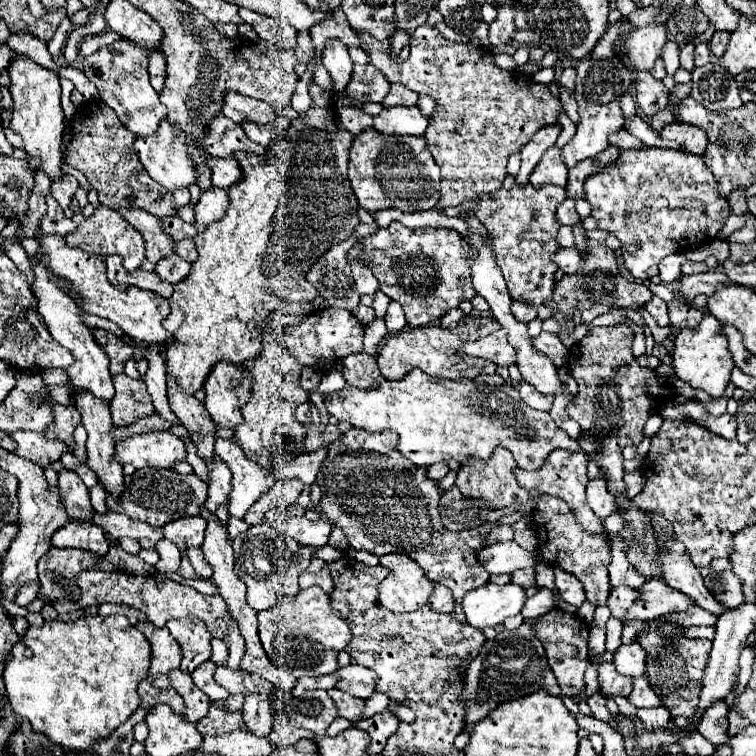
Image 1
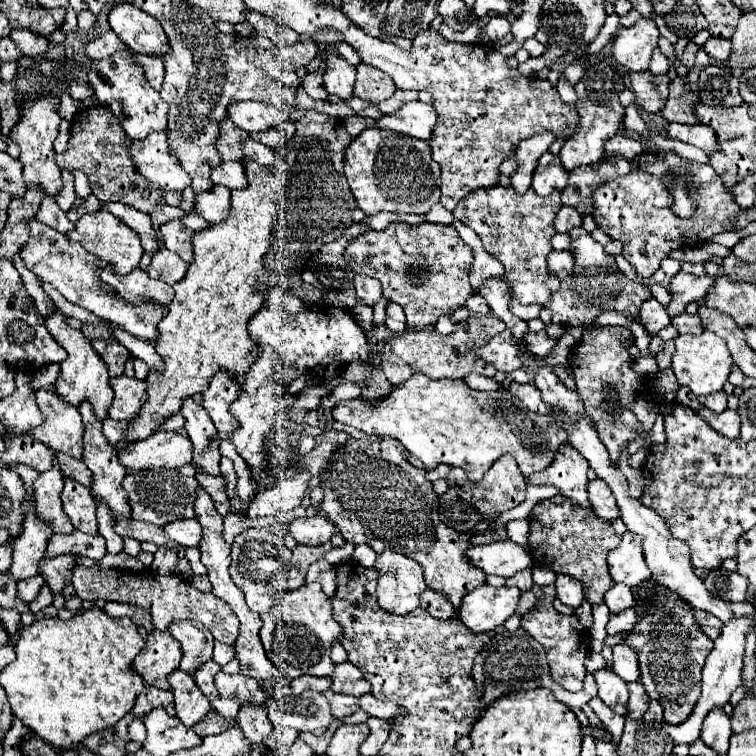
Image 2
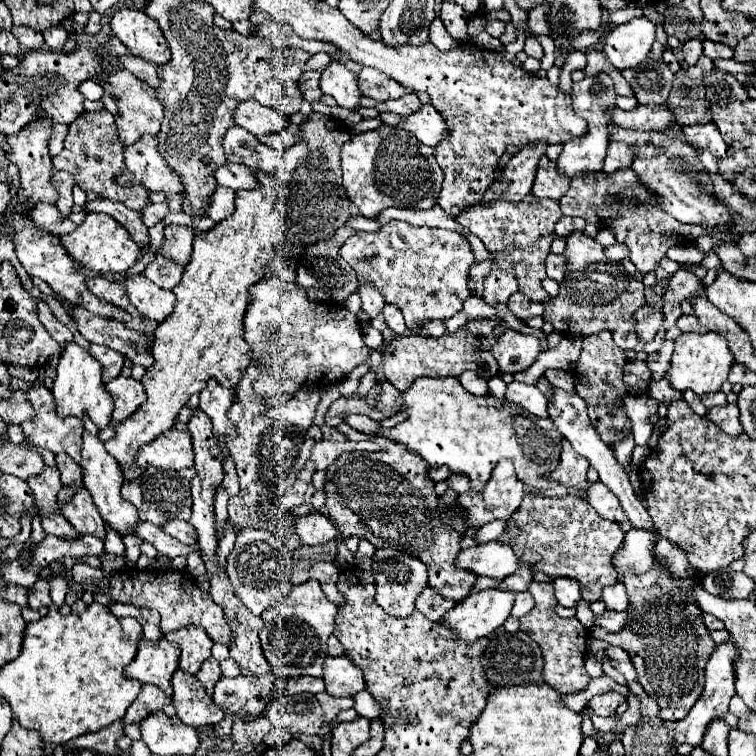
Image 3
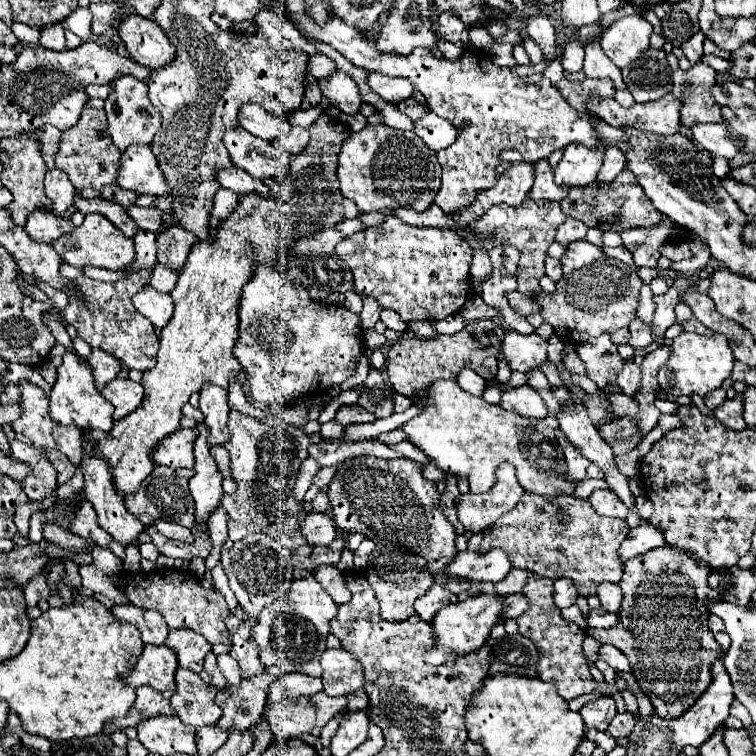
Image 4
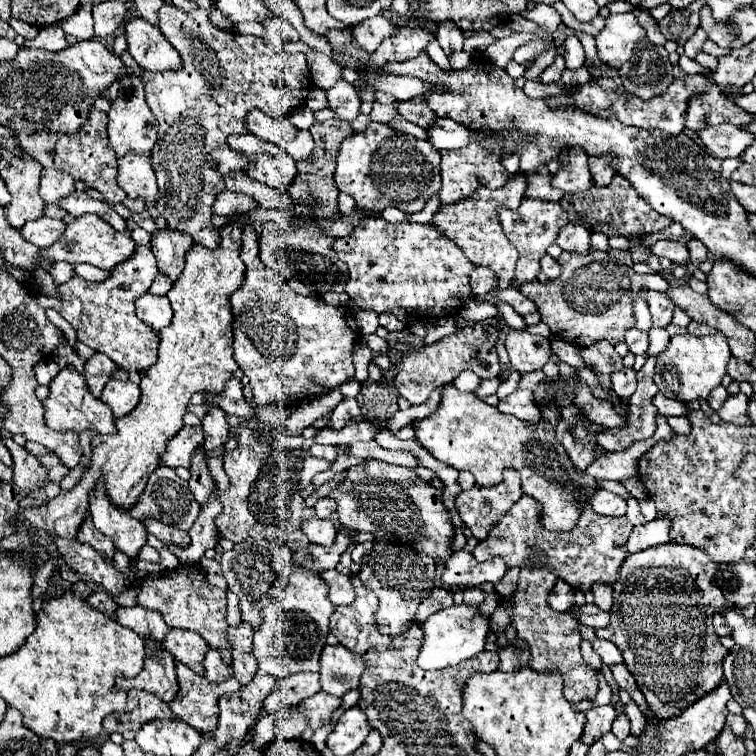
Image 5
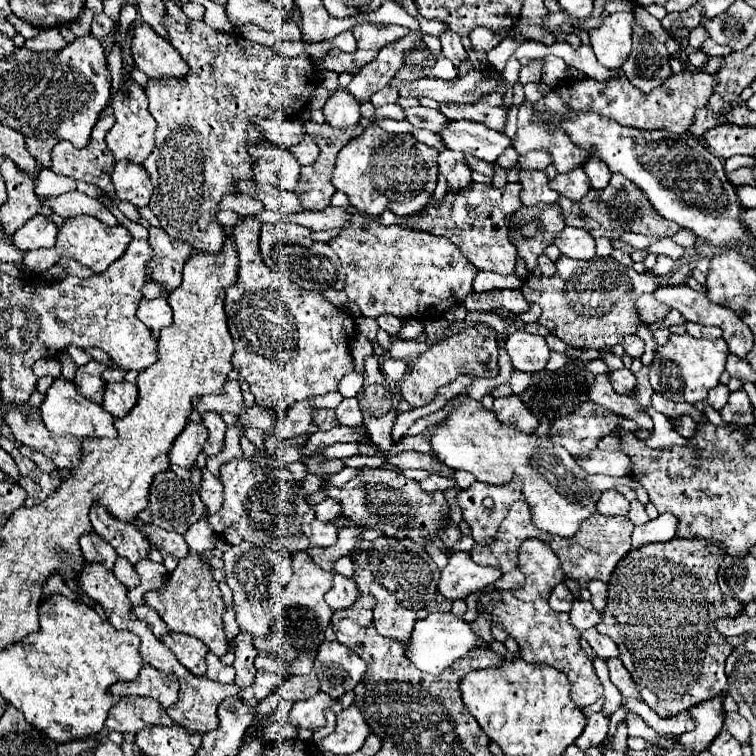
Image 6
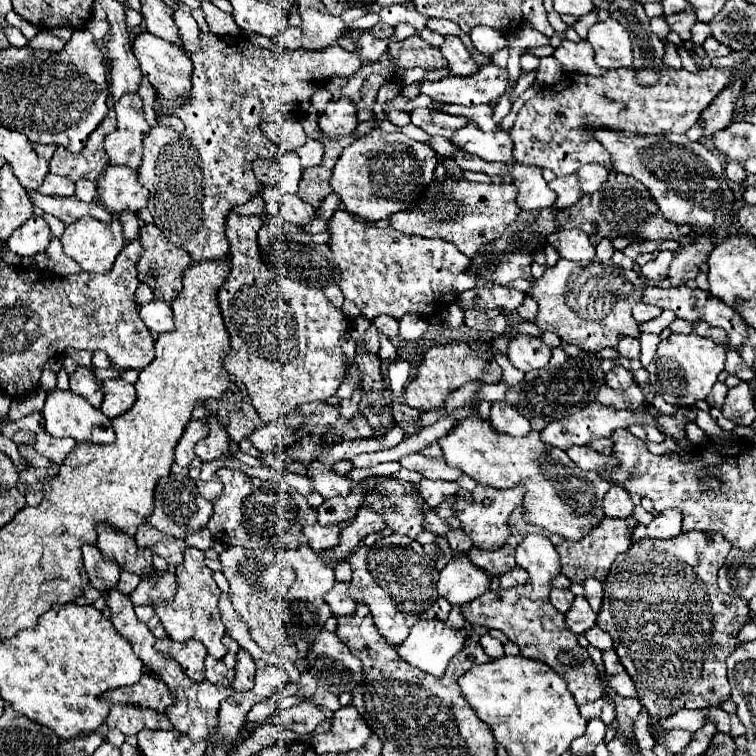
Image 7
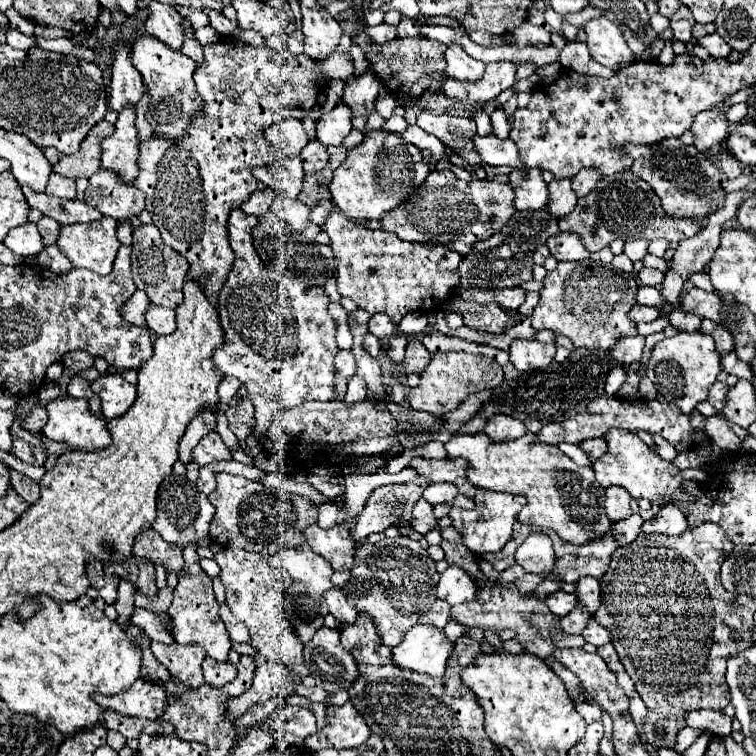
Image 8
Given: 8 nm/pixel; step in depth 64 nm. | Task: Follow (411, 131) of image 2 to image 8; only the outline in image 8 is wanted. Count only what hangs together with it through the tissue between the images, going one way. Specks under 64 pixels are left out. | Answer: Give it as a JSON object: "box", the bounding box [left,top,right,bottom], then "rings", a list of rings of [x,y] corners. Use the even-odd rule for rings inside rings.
{"box":[472,134,524,168],"rings":[[[474,134],[472,144],[474,144],[474,150],[478,152],[478,156],[482,158],[482,162],[488,166],[524,168],[522,160],[516,156],[516,144],[510,138],[500,140],[496,134],[488,134],[488,136]]]}

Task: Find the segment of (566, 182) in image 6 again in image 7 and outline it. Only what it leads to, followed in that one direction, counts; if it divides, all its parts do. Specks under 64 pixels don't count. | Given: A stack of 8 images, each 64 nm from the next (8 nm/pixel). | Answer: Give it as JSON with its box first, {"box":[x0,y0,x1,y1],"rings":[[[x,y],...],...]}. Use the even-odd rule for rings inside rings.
{"box":[550,174,582,210],"rings":[[[568,174],[568,176],[560,176],[560,178],[554,178],[550,182],[550,188],[556,192],[556,208],[562,210],[562,208],[568,208],[576,202],[580,202],[582,198],[582,190],[580,190],[580,182],[578,182],[578,176],[576,174]]]}

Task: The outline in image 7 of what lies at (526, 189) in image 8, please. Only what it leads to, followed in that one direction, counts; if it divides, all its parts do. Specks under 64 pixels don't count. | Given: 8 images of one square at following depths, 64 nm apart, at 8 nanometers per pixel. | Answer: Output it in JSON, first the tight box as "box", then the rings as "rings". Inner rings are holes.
{"box":[510,164,556,210],"rings":[[[516,164],[510,170],[514,184],[518,186],[518,206],[522,210],[540,210],[552,208],[556,194],[548,188],[548,182],[542,178],[542,170],[536,166]]]}

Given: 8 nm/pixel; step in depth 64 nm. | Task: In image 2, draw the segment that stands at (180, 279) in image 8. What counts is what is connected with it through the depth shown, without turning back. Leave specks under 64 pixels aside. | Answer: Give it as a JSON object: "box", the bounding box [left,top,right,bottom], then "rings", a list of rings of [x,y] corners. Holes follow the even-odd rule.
{"box":[160,220,194,262],"rings":[[[170,220],[160,226],[160,234],[164,238],[164,246],[172,252],[176,252],[184,262],[194,260],[194,248],[192,248],[192,228],[186,228],[180,220]]]}

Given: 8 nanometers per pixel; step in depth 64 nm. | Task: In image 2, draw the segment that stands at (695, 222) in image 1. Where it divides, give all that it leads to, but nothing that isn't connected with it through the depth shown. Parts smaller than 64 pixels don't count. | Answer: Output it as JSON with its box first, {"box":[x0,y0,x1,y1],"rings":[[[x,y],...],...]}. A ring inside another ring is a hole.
{"box":[592,152,740,278],"rings":[[[642,152],[630,160],[630,174],[612,178],[594,186],[592,190],[592,206],[596,224],[602,232],[610,232],[612,238],[624,244],[622,256],[634,266],[636,274],[644,278],[652,278],[658,270],[660,260],[668,258],[672,250],[678,248],[694,248],[714,234],[728,232],[734,226],[736,216],[740,214],[738,204],[732,194],[724,188],[722,180],[716,176],[710,164],[700,164],[696,160],[686,160],[680,170],[686,170],[686,180],[690,180],[690,198],[696,202],[696,212],[692,218],[680,218],[672,212],[672,192],[670,180],[658,178],[646,170],[646,166],[654,164],[658,158],[656,152]]]}

